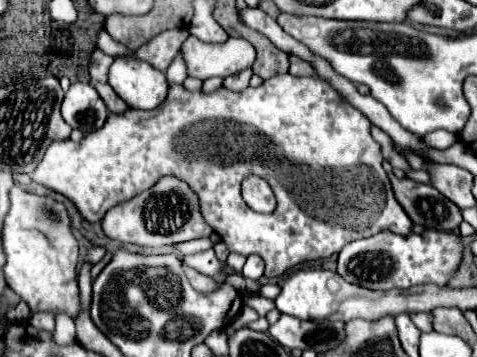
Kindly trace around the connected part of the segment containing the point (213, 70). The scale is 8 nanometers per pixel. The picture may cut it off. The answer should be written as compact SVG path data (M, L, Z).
M189 36L181 44L181 56L187 64L187 76L206 80L205 70L207 78L227 78L251 68L256 51L242 38L229 38L225 44L207 44Z

